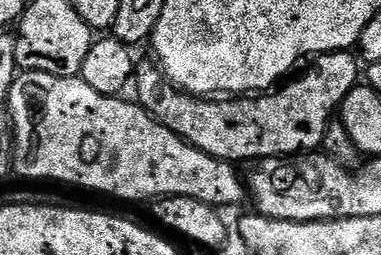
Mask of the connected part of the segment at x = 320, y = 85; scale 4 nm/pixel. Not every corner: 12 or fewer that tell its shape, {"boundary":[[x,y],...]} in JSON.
{"boundary":[[351,50],[255,97],[181,91],[141,62],[135,98],[240,165],[312,153],[362,79]]}

